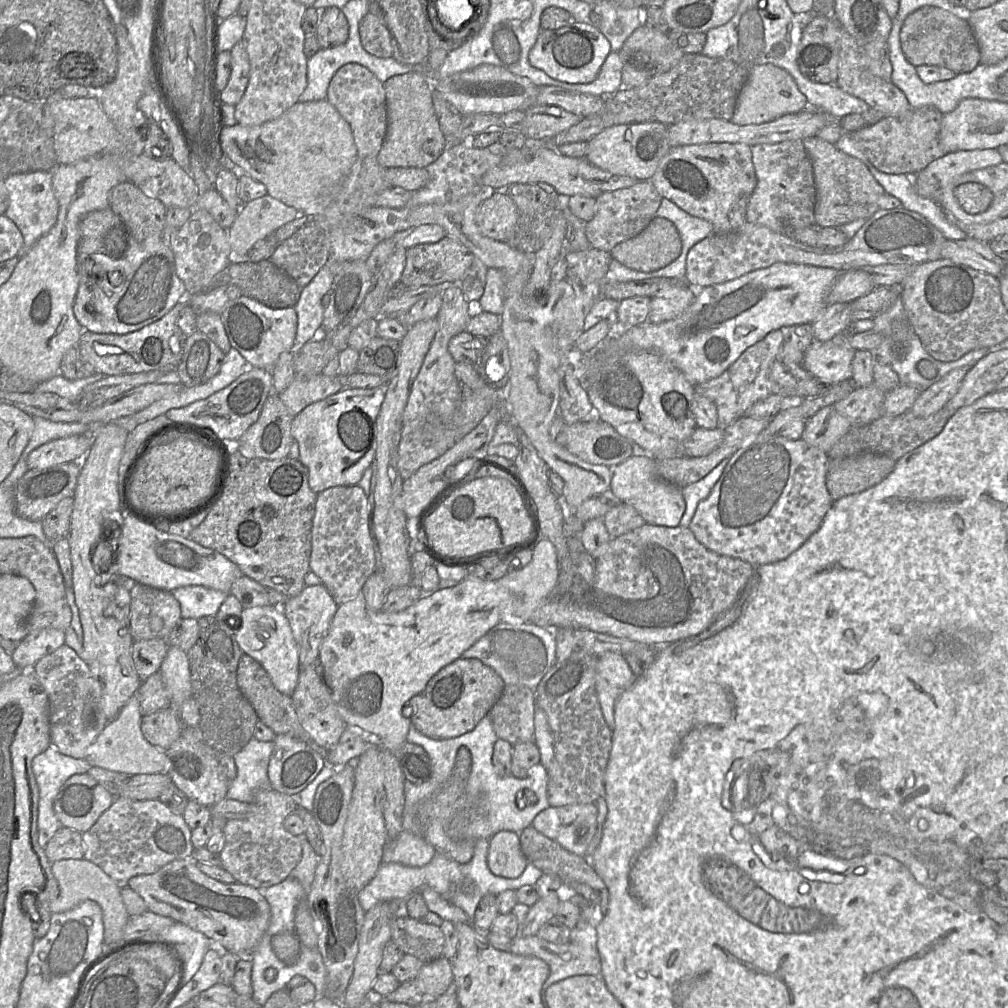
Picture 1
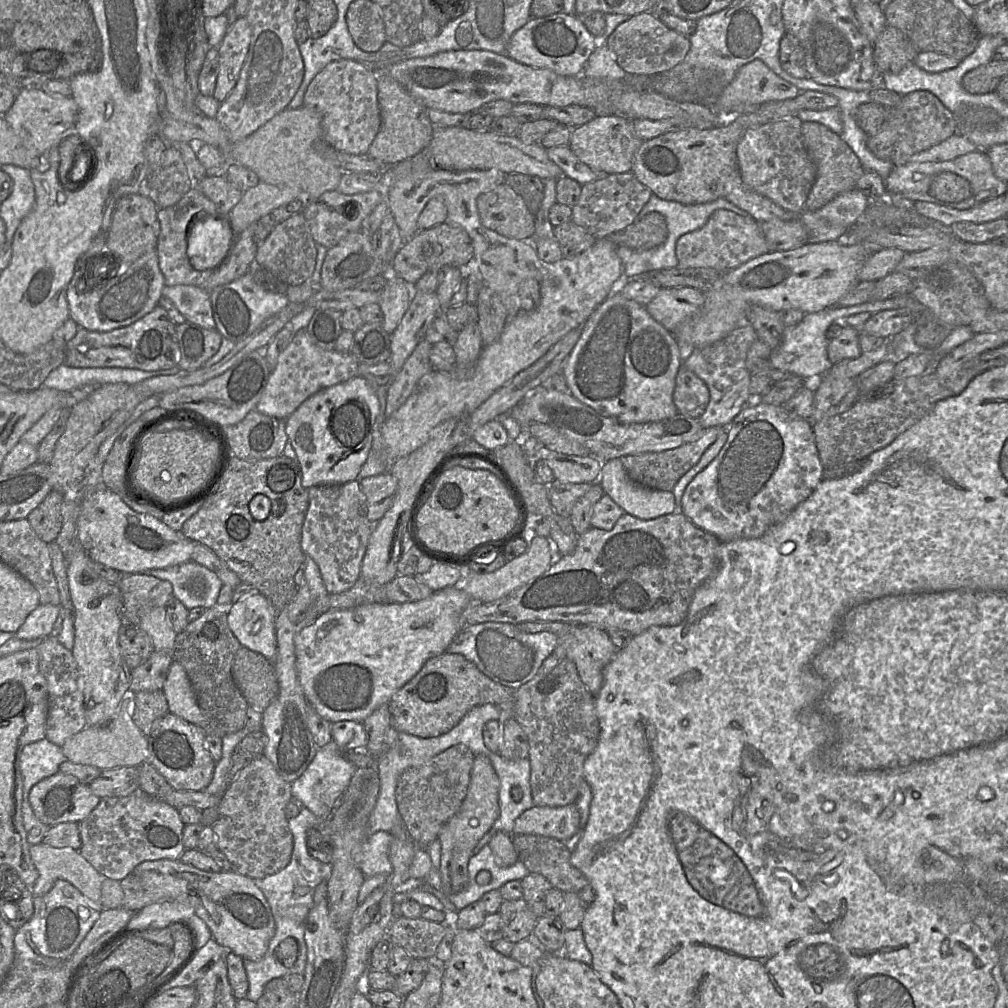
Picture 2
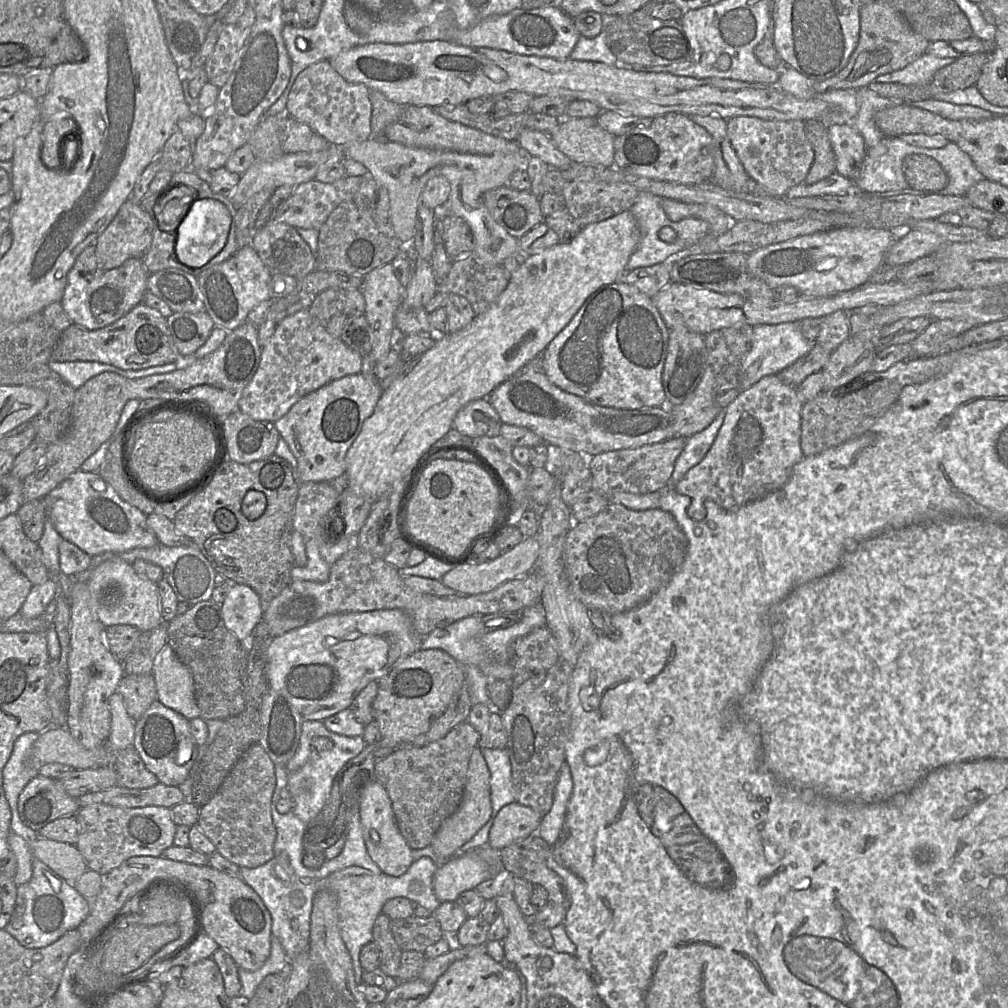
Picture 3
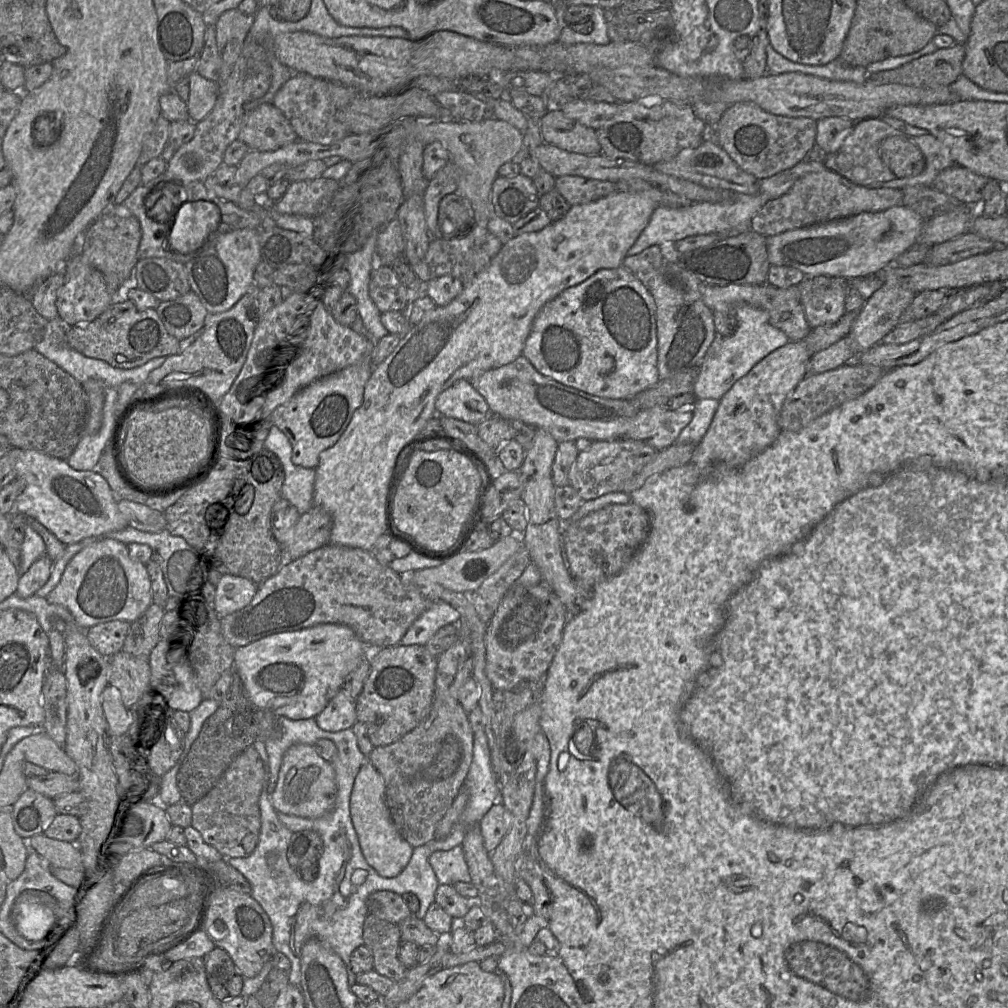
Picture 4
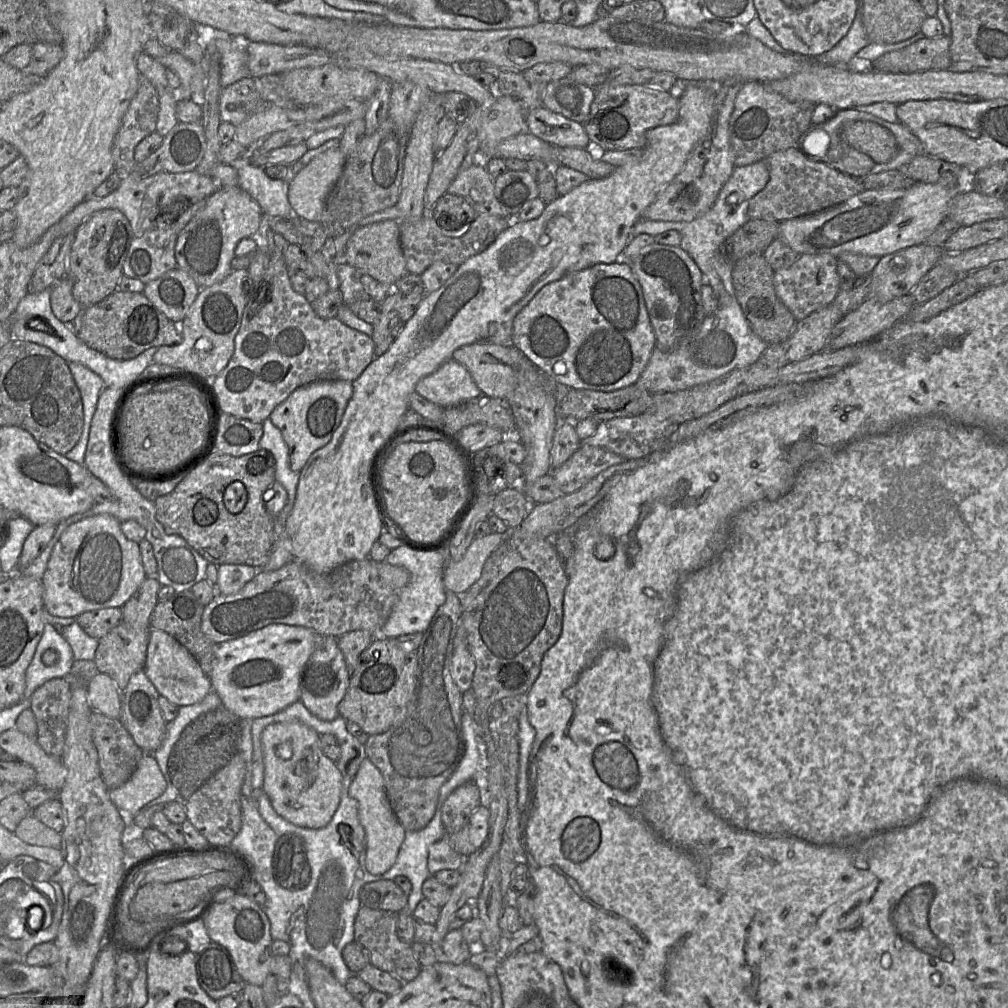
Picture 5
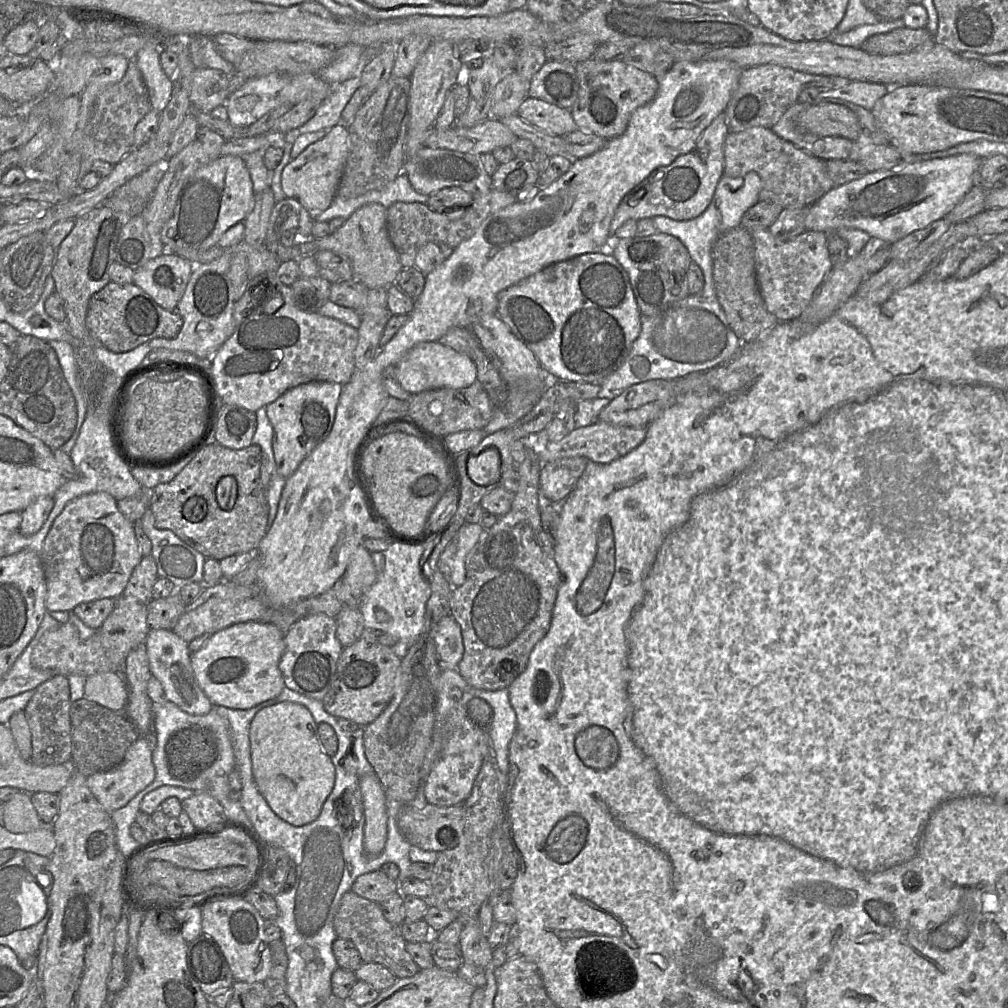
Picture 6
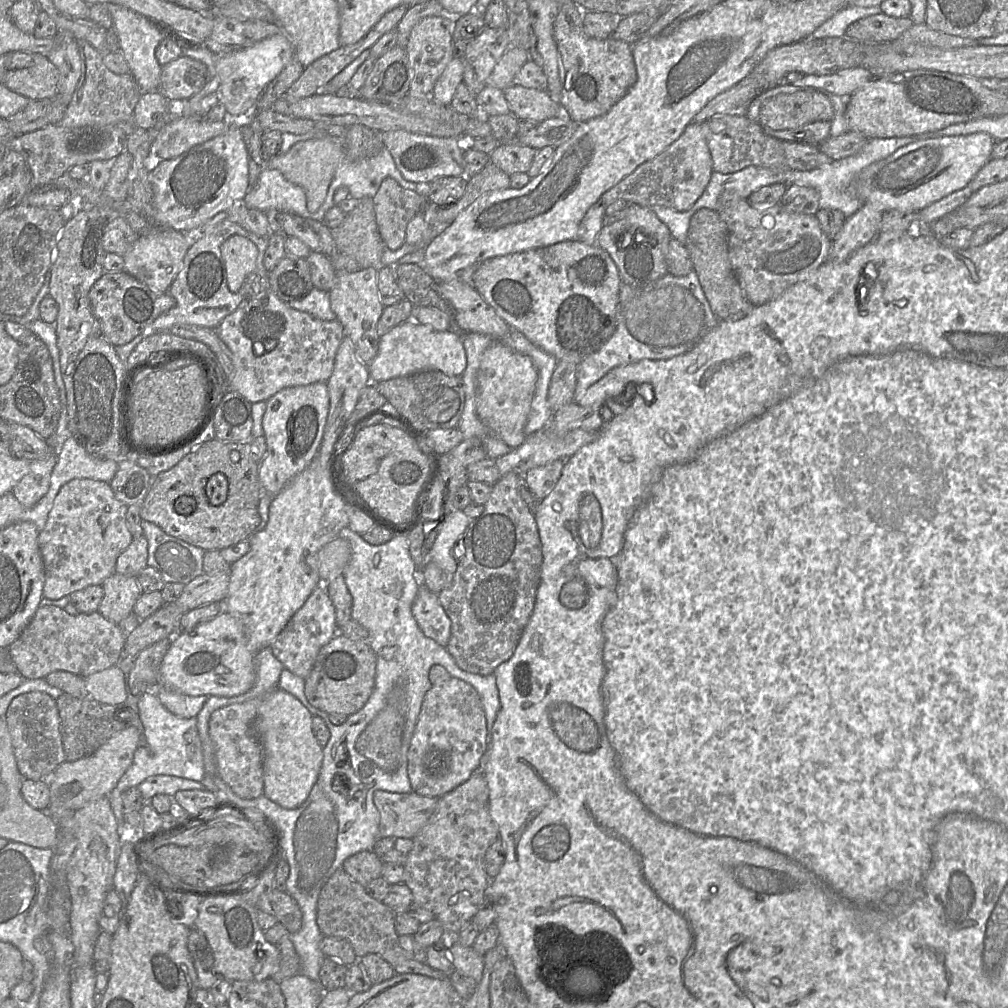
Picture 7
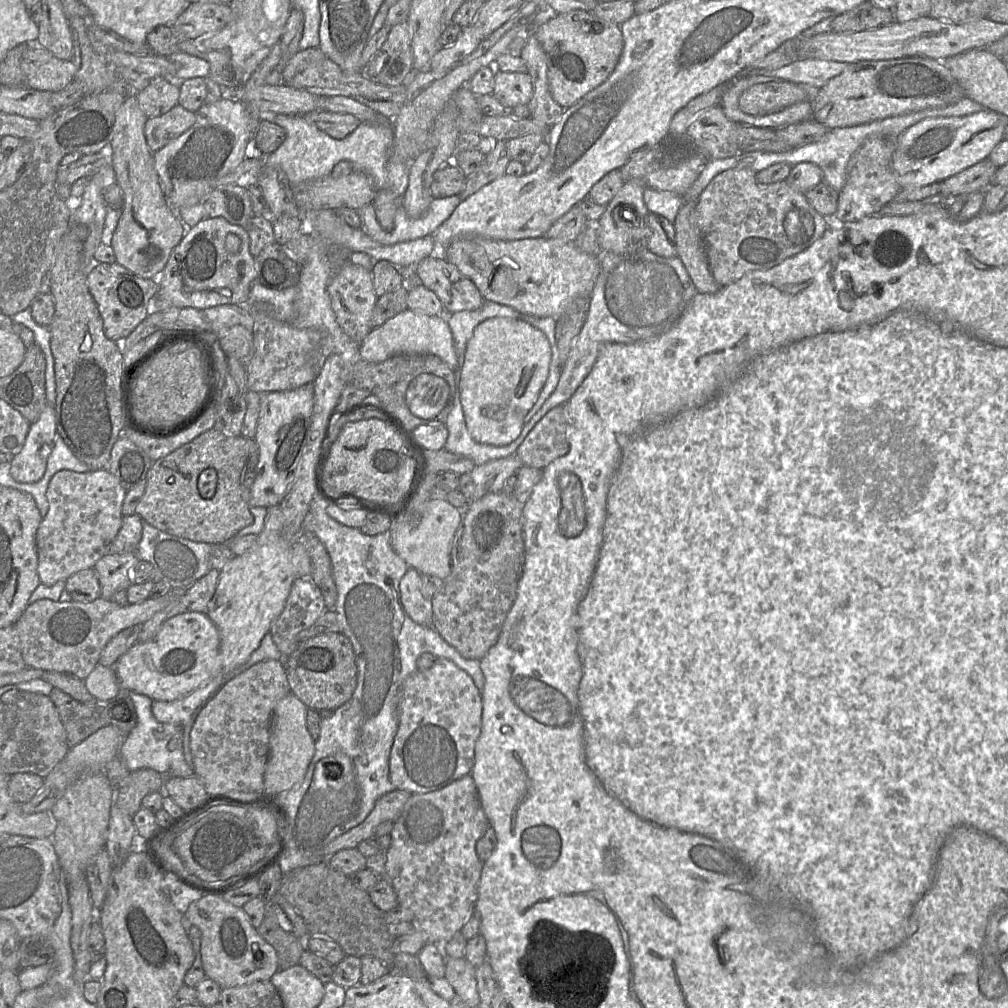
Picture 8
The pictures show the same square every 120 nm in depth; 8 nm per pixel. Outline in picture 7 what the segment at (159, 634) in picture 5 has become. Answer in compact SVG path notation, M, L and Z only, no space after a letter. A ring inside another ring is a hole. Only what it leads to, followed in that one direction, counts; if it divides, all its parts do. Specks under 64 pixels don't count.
M158 685L154 693L168 711L187 719L196 718L208 699L206 695L188 696L162 685Z

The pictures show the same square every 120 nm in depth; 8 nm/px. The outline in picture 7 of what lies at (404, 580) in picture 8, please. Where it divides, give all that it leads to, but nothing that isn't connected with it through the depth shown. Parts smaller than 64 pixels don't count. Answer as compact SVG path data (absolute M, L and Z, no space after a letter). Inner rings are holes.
M419 585L413 601L412 614L425 636L446 647L451 634L451 621L446 615L437 594Z

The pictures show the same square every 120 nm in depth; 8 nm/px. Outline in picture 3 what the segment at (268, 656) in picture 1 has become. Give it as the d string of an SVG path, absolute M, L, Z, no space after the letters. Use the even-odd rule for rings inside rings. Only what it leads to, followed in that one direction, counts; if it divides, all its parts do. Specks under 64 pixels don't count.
M239 583L231 587L221 604L225 626L243 643L244 650L259 642L253 640L252 632L262 618L264 605L251 587Z

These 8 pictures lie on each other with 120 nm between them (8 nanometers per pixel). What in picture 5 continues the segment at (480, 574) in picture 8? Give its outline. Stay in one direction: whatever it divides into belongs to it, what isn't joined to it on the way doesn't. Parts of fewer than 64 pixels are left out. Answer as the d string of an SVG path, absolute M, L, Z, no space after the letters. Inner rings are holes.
M649 456L626 460L602 471L572 494L550 502L531 504L525 520L518 527L511 529L502 544L489 556L480 579L464 594L457 594L462 605L462 624L458 627L454 647L466 643L475 660L471 690L476 702L471 717L478 726L480 737L490 732L489 708L504 698L527 694L540 674L545 653L561 635L564 593L569 579L564 562L552 542L553 537L587 515L624 476L644 466L648 460Z

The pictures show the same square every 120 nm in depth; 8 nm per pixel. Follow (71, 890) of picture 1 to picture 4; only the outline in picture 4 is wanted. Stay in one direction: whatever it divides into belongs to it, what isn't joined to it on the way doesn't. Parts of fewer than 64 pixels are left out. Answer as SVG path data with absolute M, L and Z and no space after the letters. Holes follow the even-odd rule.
M44 833L25 837L49 864L61 868L81 868L81 850L73 842L47 837Z

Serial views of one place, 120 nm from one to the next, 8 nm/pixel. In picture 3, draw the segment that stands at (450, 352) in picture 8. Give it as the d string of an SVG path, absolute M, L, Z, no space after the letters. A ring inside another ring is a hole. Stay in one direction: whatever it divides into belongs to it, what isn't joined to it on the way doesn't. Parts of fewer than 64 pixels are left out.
M488 398L471 401L453 420L453 427L472 439L480 436L499 436L502 424L499 414Z

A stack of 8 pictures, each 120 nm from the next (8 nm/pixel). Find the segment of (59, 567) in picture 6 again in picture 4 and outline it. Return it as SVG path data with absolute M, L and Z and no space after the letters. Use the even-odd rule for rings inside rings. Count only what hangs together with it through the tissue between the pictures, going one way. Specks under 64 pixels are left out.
M104 536L71 558L46 601L65 607L81 629L88 629L113 620L132 623L153 603L153 597L146 566L130 557L126 544Z

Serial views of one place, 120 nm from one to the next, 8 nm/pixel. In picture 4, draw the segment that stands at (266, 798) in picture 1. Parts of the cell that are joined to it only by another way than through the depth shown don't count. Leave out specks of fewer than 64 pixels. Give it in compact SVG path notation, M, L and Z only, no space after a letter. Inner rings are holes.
M250 746L235 758L210 792L191 807L192 826L224 858L248 857L257 846L261 828L259 799L266 773L258 751Z

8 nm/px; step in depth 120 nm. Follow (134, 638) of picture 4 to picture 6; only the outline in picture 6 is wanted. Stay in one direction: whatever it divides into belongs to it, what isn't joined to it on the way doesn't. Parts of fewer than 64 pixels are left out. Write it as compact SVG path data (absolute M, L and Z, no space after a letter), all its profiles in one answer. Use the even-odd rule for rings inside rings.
M143 556L140 563L134 568L123 595L133 597L146 605L153 599L152 589L158 577L153 557Z

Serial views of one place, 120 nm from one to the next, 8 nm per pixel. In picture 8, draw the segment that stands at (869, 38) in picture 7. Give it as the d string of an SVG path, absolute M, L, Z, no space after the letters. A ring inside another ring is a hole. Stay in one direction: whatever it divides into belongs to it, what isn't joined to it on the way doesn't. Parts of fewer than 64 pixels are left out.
M870 1L834 17L831 32L856 33L880 28L895 22L891 10L876 7Z

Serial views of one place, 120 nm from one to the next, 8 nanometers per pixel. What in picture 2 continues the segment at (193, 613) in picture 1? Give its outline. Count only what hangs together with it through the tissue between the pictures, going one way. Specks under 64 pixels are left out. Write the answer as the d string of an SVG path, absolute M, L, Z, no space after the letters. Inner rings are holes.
M191 560L179 565L144 571L172 585L174 596L188 609L217 604L222 581L203 565Z

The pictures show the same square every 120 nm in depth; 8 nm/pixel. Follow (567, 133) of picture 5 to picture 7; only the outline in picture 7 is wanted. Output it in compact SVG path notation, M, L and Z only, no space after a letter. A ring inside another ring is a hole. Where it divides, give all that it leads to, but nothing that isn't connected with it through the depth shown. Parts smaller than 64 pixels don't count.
M515 83L506 88L503 93L511 113L519 120L527 121L528 123L539 123L556 117L560 114L560 108L562 108L561 104L554 101L547 92L526 88Z

